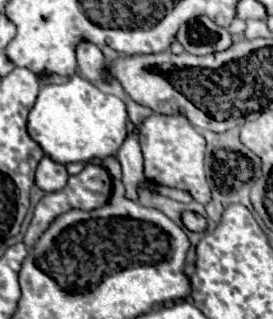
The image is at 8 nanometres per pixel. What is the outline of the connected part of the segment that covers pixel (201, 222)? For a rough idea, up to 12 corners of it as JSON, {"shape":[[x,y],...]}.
{"shape":[[182,213],[186,229],[202,233],[206,231],[206,219],[202,215]]}

